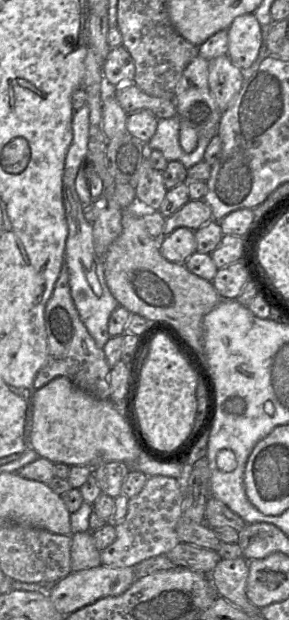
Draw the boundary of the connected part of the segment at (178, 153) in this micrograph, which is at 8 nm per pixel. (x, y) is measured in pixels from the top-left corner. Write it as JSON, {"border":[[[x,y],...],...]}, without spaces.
{"border":[[[176,115],[171,118],[161,118],[155,134],[149,140],[147,150],[159,150],[167,161],[179,161],[186,169],[199,163],[204,158],[204,153],[213,137],[199,136],[198,144],[191,153],[186,153],[180,146],[180,119]]]}

